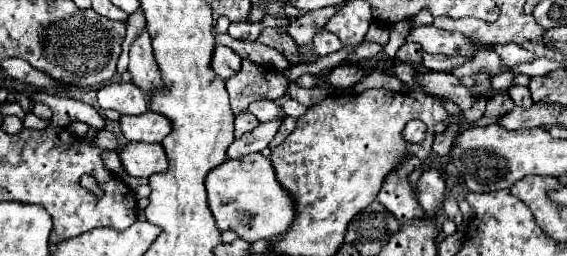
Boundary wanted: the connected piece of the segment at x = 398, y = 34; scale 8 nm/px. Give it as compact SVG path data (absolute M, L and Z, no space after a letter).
M400 21L400 23L394 23L394 25L390 27L390 41L388 41L388 45L384 47L384 53L386 53L388 57L396 57L398 49L406 43L406 35L408 35L408 29L410 29L408 23L410 23L410 21Z

